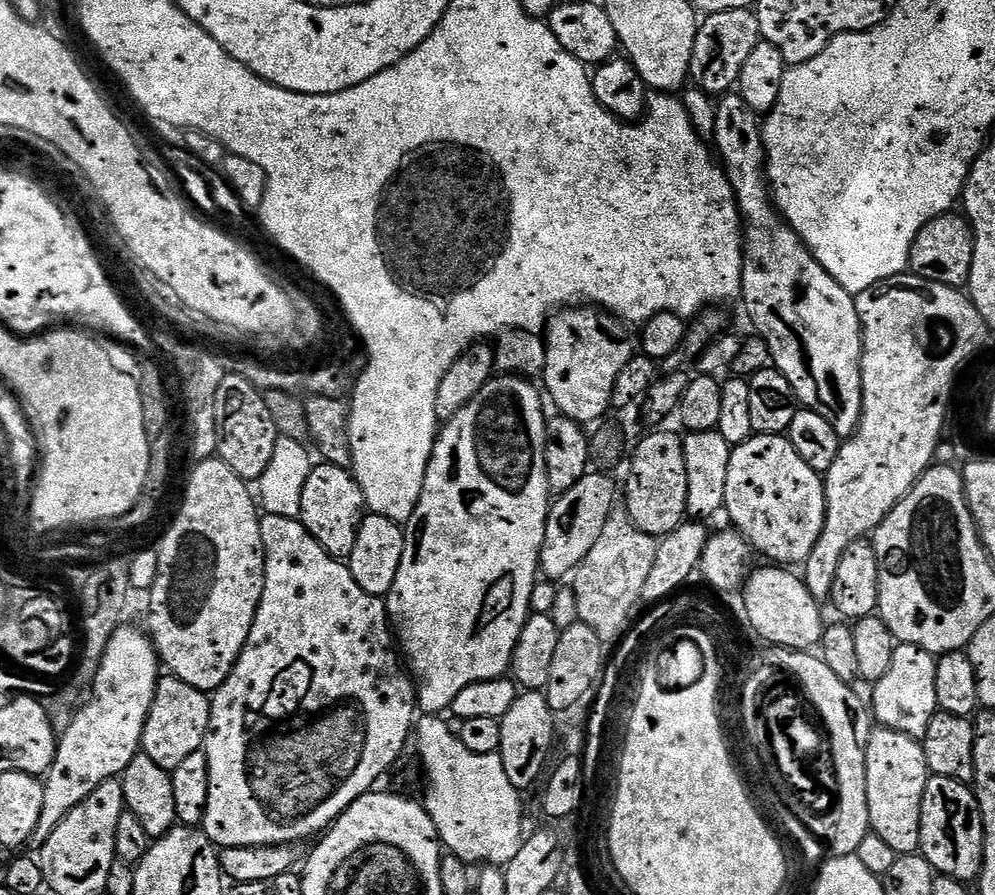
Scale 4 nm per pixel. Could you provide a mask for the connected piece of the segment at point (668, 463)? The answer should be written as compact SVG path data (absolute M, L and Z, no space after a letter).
M652 430L652 433L641 442L632 456L632 469L628 472L628 517L646 534L663 538L672 533L680 524L685 523L688 511L688 479L686 478L686 458L684 442L679 435Z

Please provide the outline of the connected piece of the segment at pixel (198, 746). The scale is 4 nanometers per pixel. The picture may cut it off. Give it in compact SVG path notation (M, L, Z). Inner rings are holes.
M161 675L156 682L154 702L142 730L140 746L143 755L150 757L162 770L173 772L190 754L201 751L212 717L212 702L209 693L198 690L177 676Z

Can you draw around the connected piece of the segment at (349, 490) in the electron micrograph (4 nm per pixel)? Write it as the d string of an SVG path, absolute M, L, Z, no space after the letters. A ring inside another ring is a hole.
M325 462L317 463L310 478L306 478L306 486L302 486L302 510L298 519L335 560L347 561L354 542L358 542L360 521L365 515L364 495L351 471Z

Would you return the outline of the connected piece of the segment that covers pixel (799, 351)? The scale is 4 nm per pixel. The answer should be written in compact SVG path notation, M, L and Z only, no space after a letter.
M729 94L721 96L716 100L716 117L714 118L714 148L718 153L719 163L728 174L730 186L736 192L736 204L740 208L740 219L744 229L744 269L742 270L742 301L744 308L748 311L748 316L752 319L755 335L760 336L766 342L766 346L772 355L772 364L794 386L794 394L799 398L801 405L807 411L822 414L830 426L841 438L853 436L856 433L856 427L860 424L862 414L862 370L860 369L860 360L864 356L864 334L860 331L860 319L856 309L856 296L847 292L838 282L828 273L824 267L814 258L814 254L802 242L802 238L788 225L788 221L780 215L773 197L770 195L770 185L766 179L766 157L764 154L764 133L762 131L761 121L757 113L754 113L746 106L746 102L739 94Z

